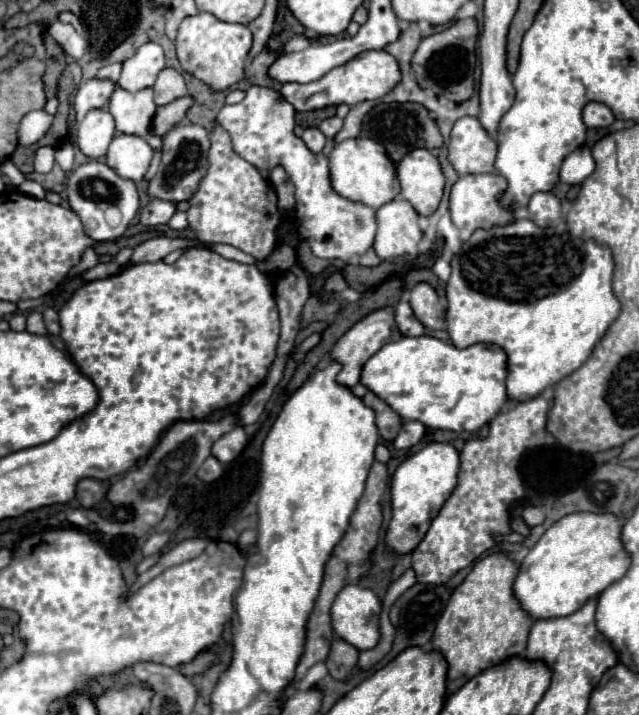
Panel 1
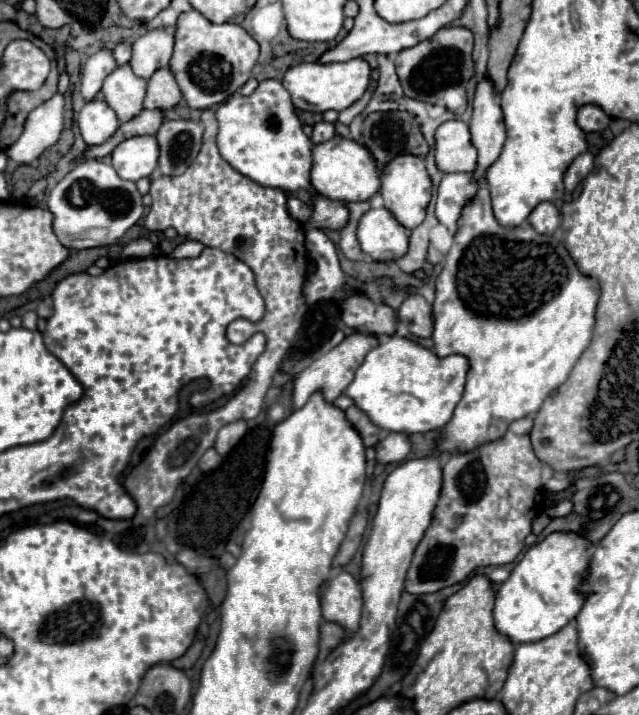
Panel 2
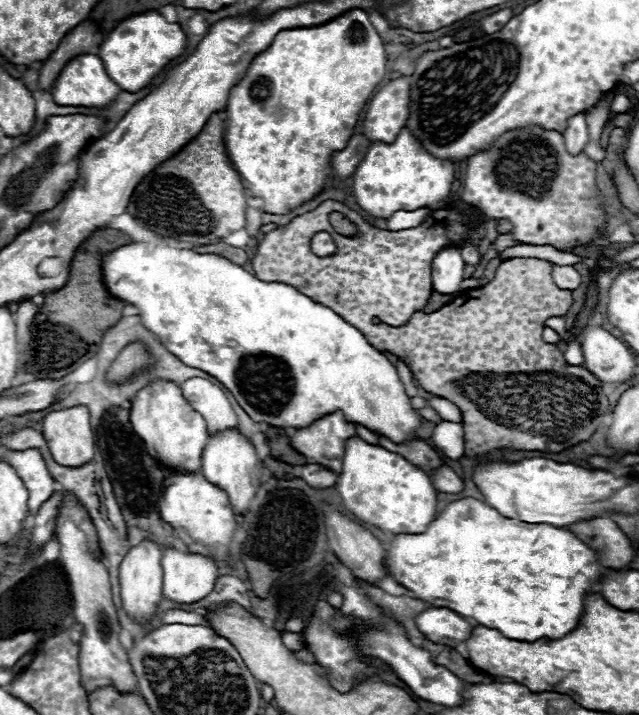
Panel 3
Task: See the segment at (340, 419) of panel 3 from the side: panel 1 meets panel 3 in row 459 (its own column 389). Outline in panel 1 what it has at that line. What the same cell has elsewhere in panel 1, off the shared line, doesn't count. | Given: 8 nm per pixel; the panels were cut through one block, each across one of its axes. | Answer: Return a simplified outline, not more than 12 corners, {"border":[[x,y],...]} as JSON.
{"border":[[390,308],[364,316],[338,340],[330,358],[338,382],[356,386],[362,364],[400,340]]}

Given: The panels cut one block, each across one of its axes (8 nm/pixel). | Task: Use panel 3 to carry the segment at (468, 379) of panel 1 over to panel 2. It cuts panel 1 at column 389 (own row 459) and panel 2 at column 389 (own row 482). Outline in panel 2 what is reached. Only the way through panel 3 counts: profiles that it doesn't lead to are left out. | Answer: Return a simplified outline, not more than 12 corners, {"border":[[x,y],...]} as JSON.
{"border":[[382,338],[346,396],[386,432],[432,432],[466,360]]}

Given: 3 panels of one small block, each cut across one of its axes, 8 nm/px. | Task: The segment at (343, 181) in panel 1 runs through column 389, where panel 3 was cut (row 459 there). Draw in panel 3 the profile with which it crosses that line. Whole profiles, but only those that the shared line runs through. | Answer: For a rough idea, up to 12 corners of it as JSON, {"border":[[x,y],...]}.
{"border":[[174,382],[134,398],[130,422],[146,452],[200,472],[206,422]]}

